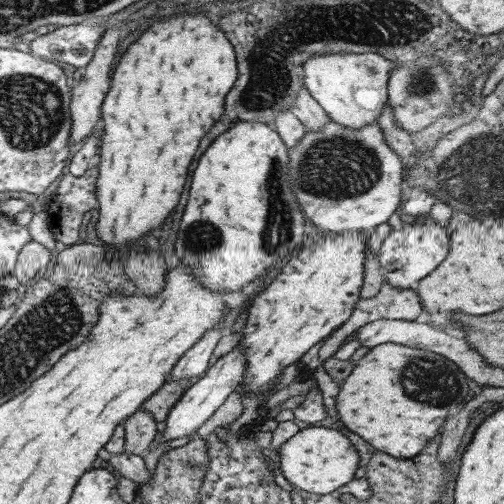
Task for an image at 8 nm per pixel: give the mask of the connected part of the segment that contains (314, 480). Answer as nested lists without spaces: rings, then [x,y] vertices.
[[[323,426],[306,427],[278,448],[279,470],[293,488],[313,494],[329,494],[353,480],[359,464],[359,455],[353,444],[337,430]]]

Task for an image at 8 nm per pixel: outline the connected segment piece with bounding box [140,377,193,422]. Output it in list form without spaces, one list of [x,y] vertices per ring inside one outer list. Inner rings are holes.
[[[183,377],[181,379],[169,379],[163,381],[163,385],[159,386],[153,394],[149,395],[140,408],[143,411],[153,415],[155,422],[162,421],[167,418],[169,407],[182,396],[183,390],[187,386],[191,386],[193,380],[191,377]]]

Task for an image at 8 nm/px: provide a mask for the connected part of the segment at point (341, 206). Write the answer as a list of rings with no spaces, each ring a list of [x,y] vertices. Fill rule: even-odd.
[[[329,120],[319,130],[307,132],[297,146],[287,150],[289,178],[303,218],[328,234],[374,229],[386,222],[401,202],[401,163],[385,144],[375,120],[363,128],[345,128]]]

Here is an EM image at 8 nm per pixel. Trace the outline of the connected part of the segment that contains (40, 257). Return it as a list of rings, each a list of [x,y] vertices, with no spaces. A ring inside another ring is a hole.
[[[31,240],[19,250],[11,273],[18,282],[33,280],[37,272],[50,269],[51,253],[43,245]]]

